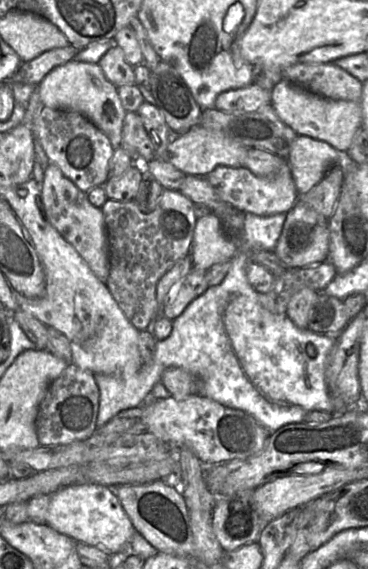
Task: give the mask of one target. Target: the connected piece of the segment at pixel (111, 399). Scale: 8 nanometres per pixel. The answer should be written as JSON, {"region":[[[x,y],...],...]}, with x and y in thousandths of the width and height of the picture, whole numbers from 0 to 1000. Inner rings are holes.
{"region":[[[647,438],[611,489],[527,525],[470,562],[465,587],[451,596],[424,598],[416,631],[386,641],[370,659],[334,664],[326,659],[255,657],[269,682],[264,750],[283,749],[334,721],[386,712],[408,694],[416,701],[465,696],[435,668],[446,650],[467,643],[511,652],[541,668],[535,692],[663,722],[736,761],[780,745],[821,743],[842,722],[910,722],[908,703],[883,670],[883,650],[918,589],[815,578],[777,554],[750,550],[742,525],[723,515],[698,513],[677,497],[668,485],[677,459],[677,450]]]}

